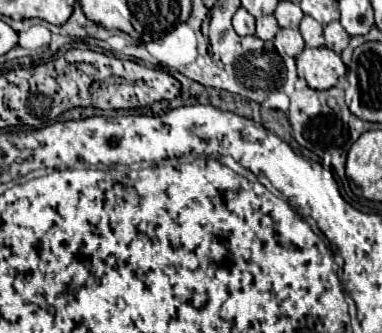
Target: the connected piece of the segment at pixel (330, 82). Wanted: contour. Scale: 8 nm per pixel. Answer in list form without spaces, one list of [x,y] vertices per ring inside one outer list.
[[[306,47],[296,57],[296,65],[312,89],[330,89],[346,73],[340,55],[328,47]]]

